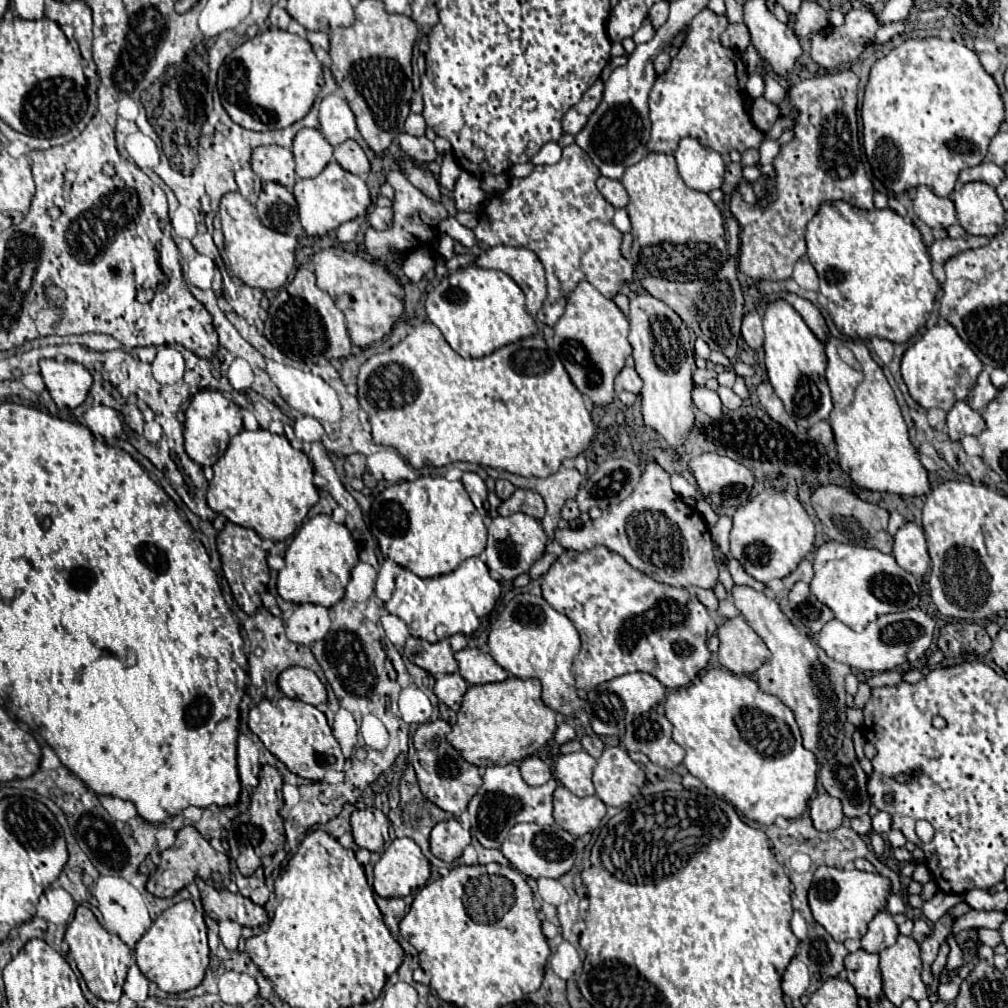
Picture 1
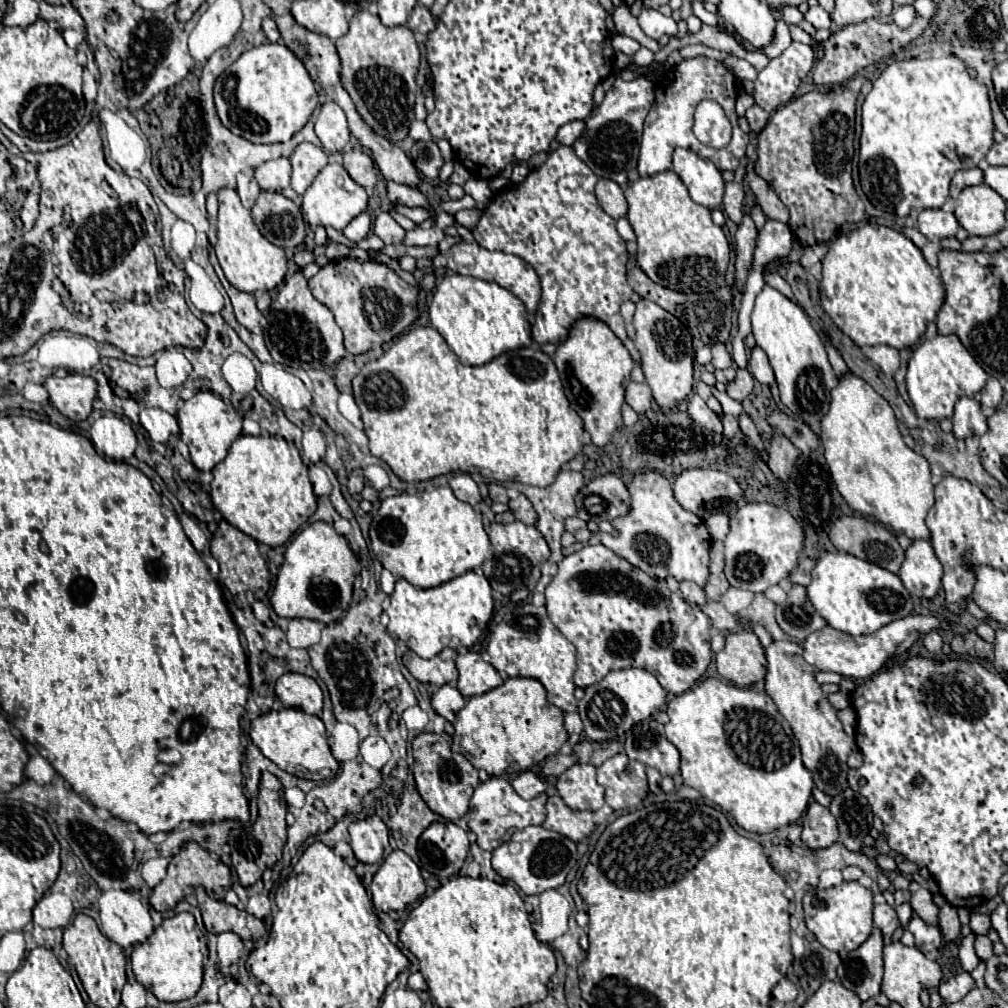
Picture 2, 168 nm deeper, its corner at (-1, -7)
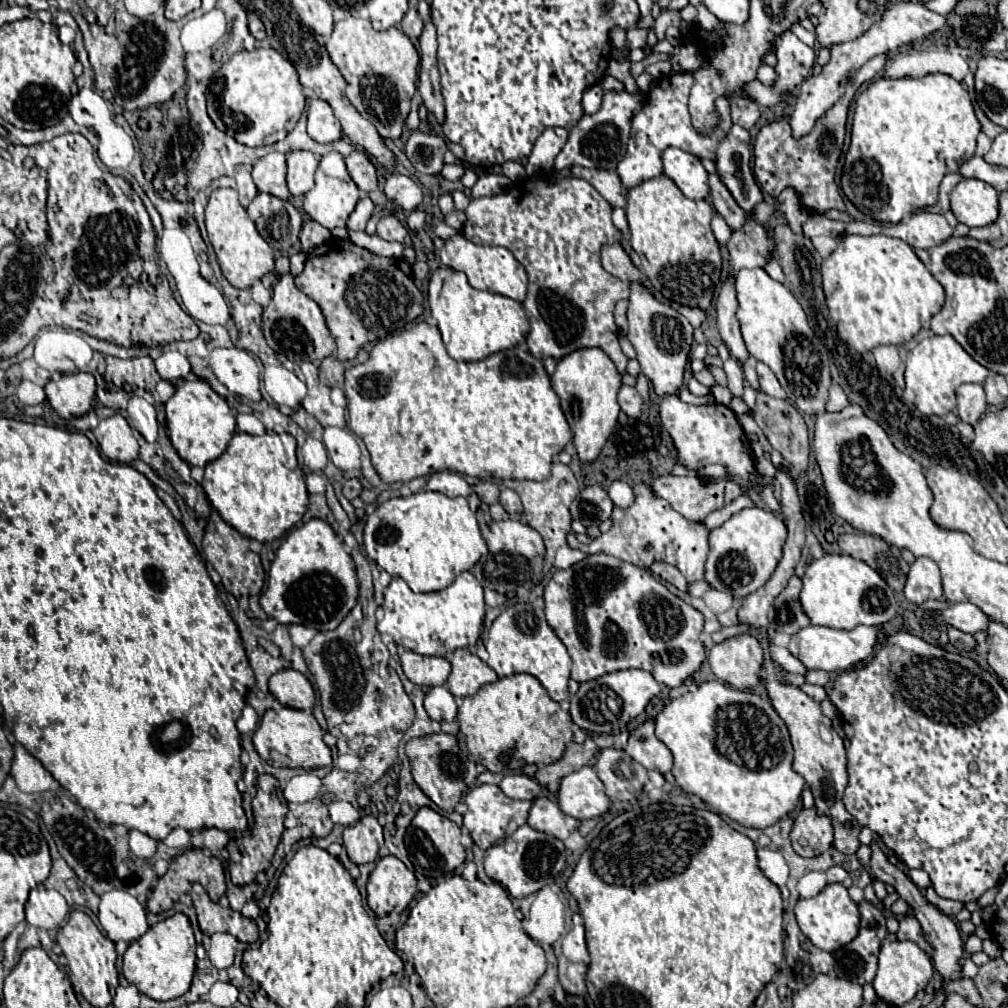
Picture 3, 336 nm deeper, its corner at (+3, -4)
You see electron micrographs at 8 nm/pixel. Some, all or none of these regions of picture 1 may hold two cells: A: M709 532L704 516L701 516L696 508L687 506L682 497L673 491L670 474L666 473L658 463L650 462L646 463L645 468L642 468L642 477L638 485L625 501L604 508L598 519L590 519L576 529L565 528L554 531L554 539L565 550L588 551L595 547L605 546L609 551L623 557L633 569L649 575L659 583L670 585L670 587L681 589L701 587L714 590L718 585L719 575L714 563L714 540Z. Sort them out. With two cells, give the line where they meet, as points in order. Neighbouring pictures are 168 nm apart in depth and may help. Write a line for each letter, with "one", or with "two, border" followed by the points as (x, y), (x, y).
A: one

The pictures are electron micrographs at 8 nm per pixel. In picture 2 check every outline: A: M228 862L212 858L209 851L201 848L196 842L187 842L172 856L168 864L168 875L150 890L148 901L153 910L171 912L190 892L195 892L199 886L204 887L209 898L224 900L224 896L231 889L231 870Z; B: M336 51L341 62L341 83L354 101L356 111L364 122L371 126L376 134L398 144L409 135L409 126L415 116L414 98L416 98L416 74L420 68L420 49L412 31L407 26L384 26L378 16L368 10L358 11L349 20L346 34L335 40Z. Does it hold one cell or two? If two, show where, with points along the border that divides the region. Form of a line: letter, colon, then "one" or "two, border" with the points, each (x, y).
A: one
B: one

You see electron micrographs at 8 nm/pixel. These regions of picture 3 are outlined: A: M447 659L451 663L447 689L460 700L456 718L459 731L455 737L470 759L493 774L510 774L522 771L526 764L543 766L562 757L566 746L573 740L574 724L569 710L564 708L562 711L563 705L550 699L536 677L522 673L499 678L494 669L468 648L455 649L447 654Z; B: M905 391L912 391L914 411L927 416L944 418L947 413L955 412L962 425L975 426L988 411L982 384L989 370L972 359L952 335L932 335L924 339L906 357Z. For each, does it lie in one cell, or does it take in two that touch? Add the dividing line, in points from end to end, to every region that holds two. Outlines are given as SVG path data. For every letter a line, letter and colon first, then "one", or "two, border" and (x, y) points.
A: two, border (498, 677), (493, 682), (483, 685), (474, 694), (469, 694), (459, 699)
B: two, border (981, 384), (965, 382), (955, 391), (955, 411)

